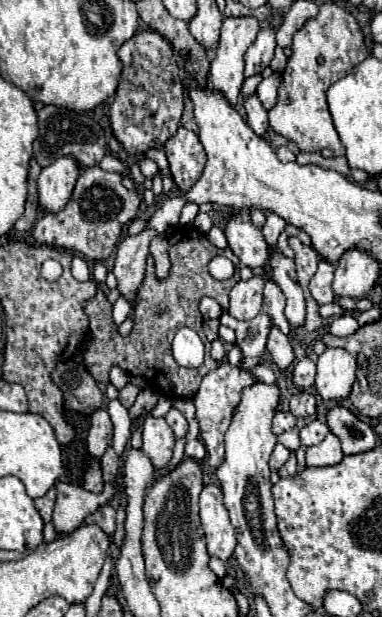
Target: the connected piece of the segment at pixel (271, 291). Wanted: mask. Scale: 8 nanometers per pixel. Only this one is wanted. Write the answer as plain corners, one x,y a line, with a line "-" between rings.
268,280
264,286
264,312
268,312
274,320
274,326
280,328
284,334
290,334
290,324
284,316
284,304
286,298
282,294
282,290
278,290
278,284
274,280

